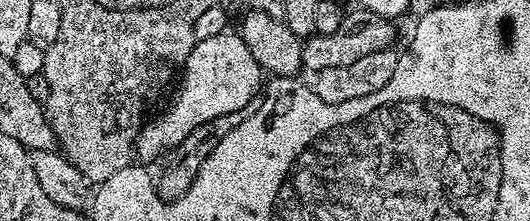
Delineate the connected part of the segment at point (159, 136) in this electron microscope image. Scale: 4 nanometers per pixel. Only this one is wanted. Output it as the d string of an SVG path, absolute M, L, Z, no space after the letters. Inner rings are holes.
M227 33L195 42L186 66L180 72L177 87L178 92L175 93L170 108L154 120L151 118L143 122L136 140L136 155L139 160L161 160L176 145L180 145L180 141L184 141L184 137L188 137L196 125L204 125L204 121L212 121L212 117L246 111L263 90L264 72L256 57L252 57L248 45L244 45L241 34Z

